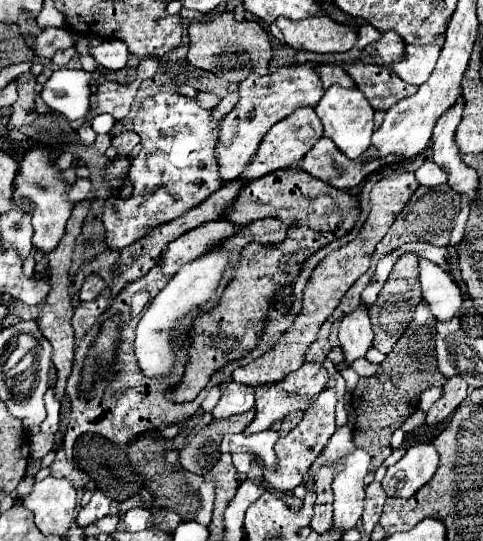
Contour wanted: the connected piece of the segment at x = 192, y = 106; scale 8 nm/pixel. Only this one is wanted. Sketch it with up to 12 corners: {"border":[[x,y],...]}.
{"border":[[177,90],[141,100],[129,198],[105,200],[111,250],[225,182],[219,124]]}

